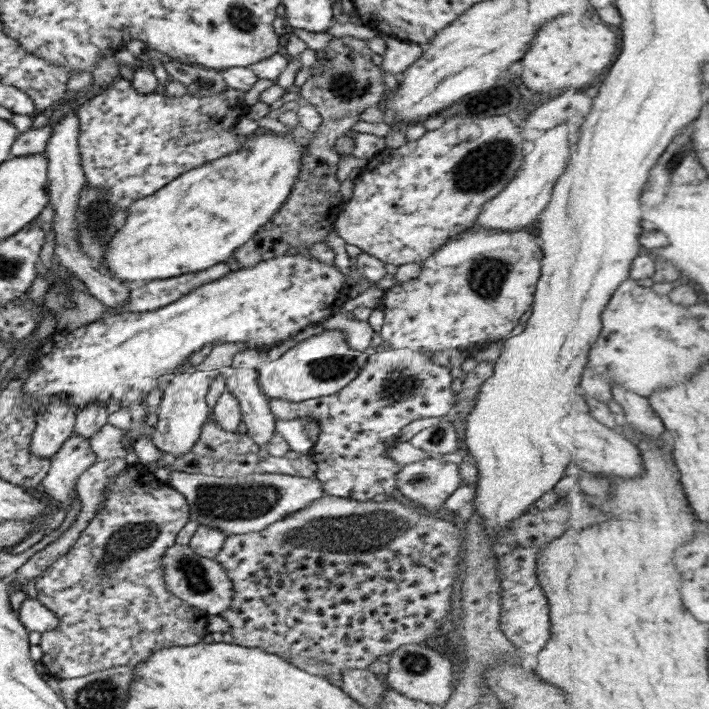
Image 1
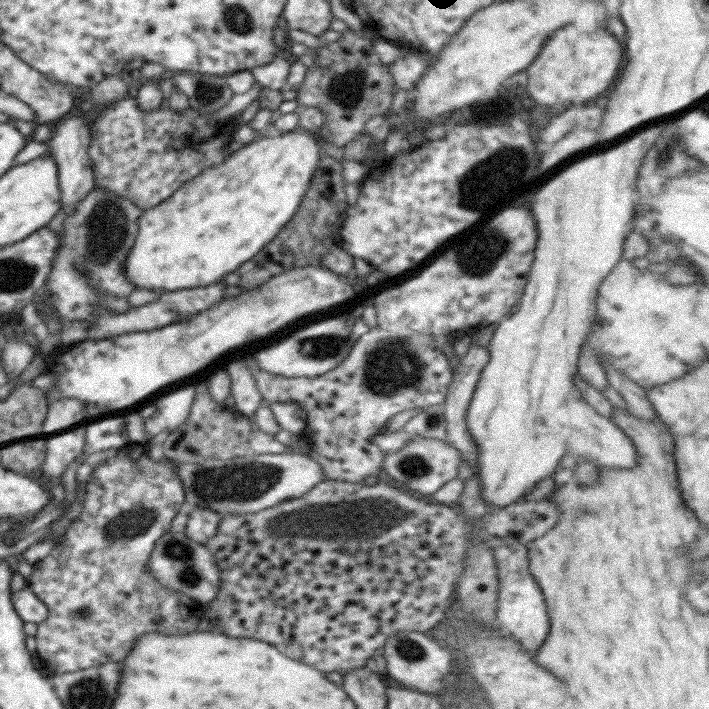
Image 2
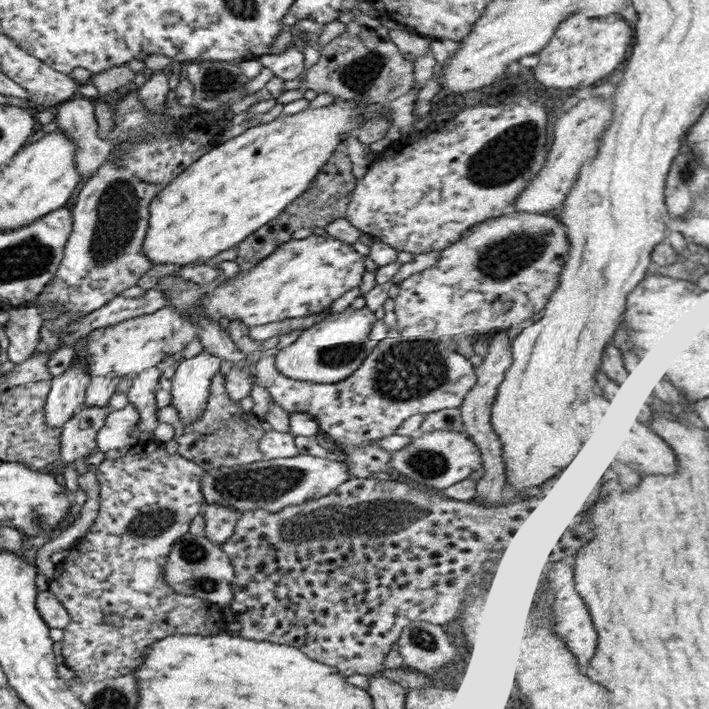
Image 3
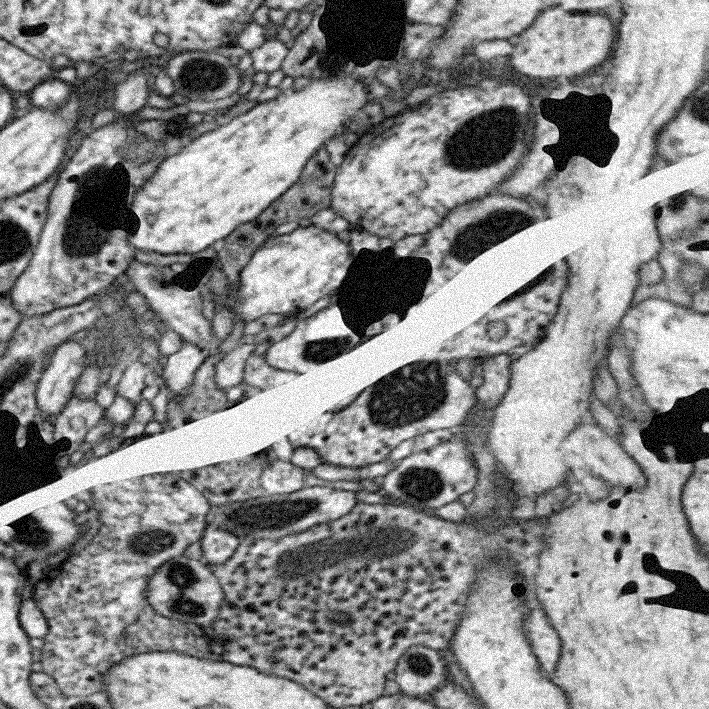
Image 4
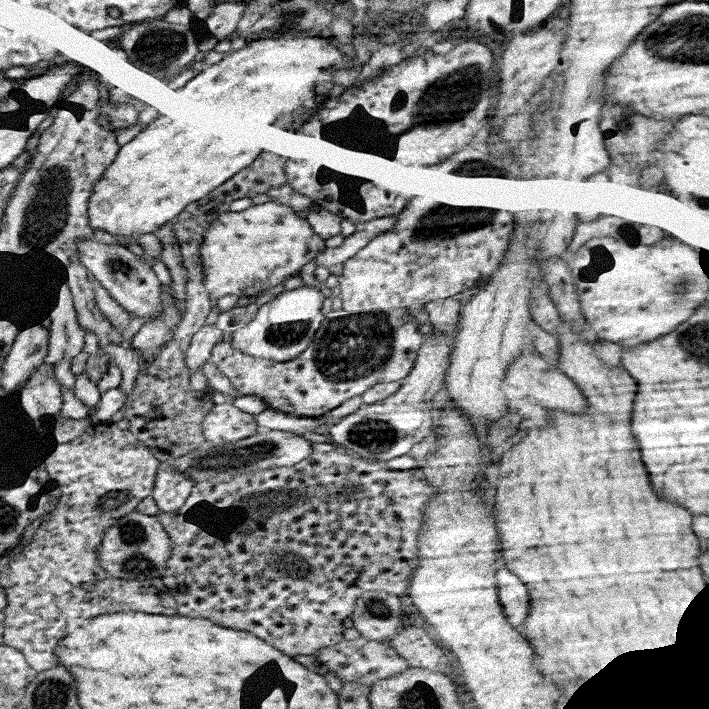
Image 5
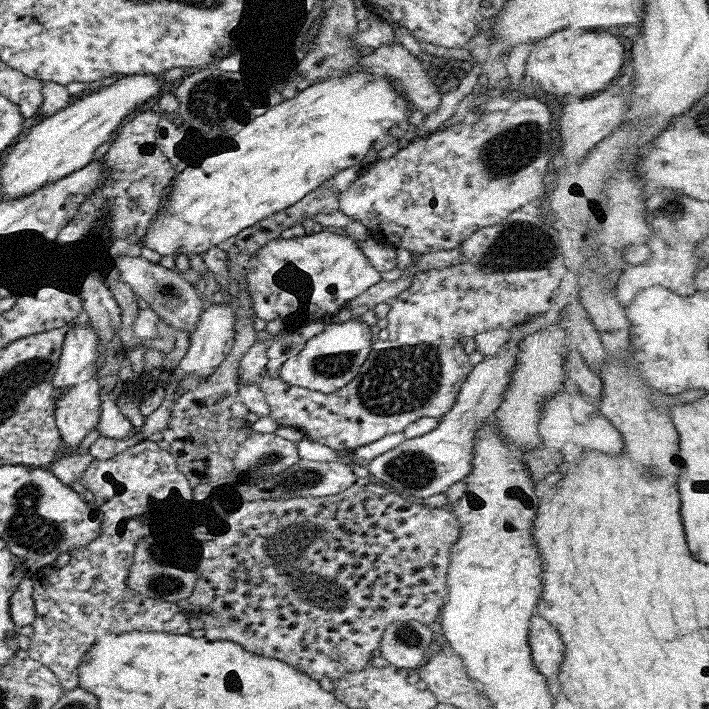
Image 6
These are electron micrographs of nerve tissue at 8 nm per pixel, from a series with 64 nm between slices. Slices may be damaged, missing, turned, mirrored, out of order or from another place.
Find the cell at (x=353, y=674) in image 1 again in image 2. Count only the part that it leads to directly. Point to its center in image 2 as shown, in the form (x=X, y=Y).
(x=367, y=689)

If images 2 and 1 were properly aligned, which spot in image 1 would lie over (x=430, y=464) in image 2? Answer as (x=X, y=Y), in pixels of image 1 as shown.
(x=435, y=474)

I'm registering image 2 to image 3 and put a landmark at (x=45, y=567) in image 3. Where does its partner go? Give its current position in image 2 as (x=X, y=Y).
(x=24, y=562)

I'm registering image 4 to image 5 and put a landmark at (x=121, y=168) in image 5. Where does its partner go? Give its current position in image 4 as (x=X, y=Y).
(x=170, y=180)

